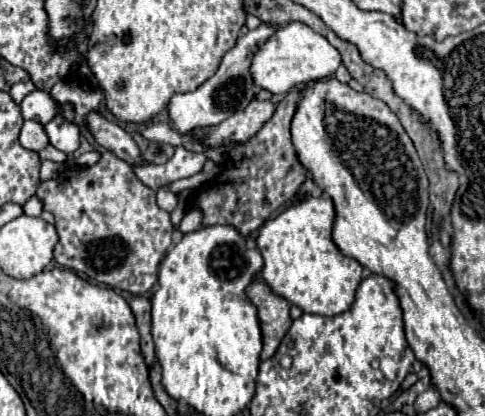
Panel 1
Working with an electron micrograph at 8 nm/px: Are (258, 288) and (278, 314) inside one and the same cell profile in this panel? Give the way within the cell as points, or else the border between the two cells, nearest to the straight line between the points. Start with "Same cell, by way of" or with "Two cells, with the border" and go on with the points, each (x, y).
Same cell, by way of (270, 302)

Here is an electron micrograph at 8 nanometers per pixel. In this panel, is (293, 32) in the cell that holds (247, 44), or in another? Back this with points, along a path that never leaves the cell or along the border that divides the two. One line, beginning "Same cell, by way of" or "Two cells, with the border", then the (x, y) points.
Two cells, with the border (258, 90), (258, 88), (254, 85), (250, 73), (250, 65), (253, 56), (256, 54), (256, 51), (258, 51), (258, 49), (276, 32), (277, 28)

